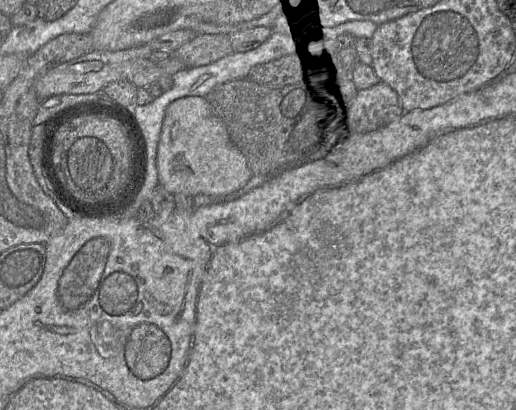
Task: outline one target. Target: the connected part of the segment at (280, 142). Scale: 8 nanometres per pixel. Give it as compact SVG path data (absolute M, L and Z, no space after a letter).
M309 77L283 86L266 86L248 79L239 79L216 86L205 97L186 96L179 98L169 104L164 114L157 150L159 184L172 195L183 194L193 197L194 208L225 198L236 198L253 174L267 179L320 155L337 136L338 129L342 126L343 111L345 112L345 98L338 99L338 96L335 95L334 84L325 84L323 81L310 82Z

